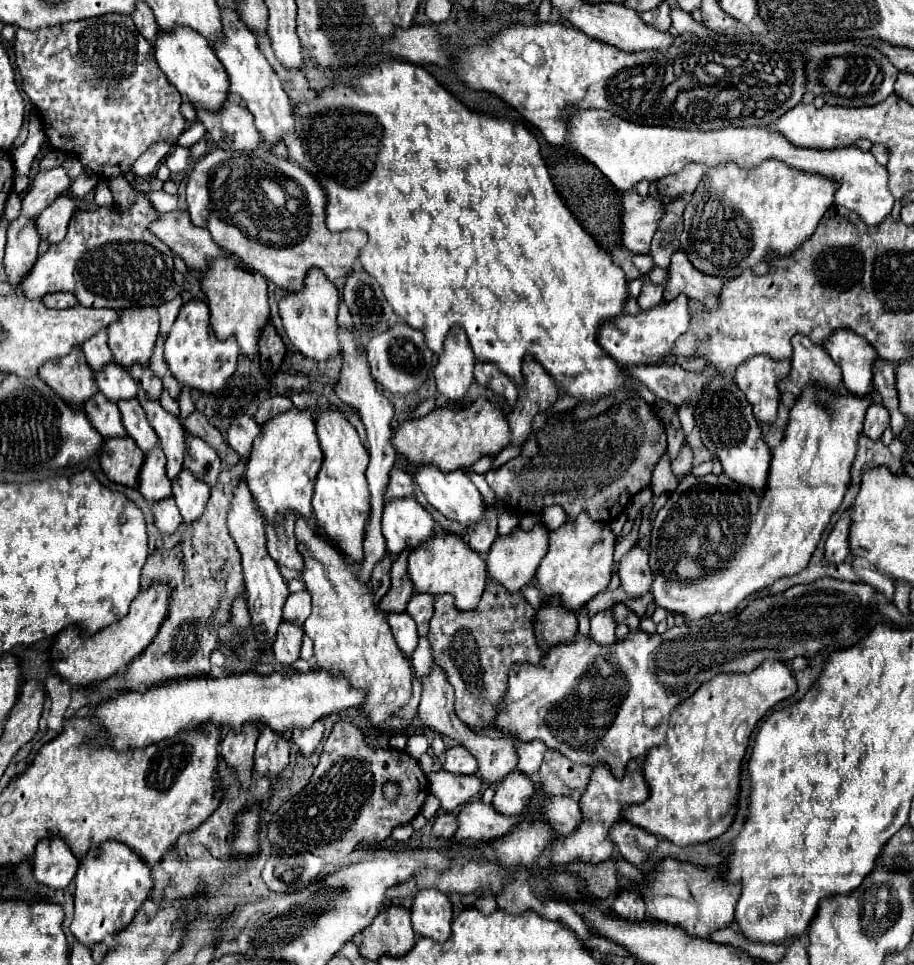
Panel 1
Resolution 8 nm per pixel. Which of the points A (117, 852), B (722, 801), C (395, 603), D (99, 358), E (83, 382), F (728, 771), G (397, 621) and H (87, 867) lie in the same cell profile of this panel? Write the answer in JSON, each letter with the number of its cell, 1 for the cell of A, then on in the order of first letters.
{"A":1,"B":2,"C":3,"D":4,"E":5,"F":2,"G":6,"H":1}

